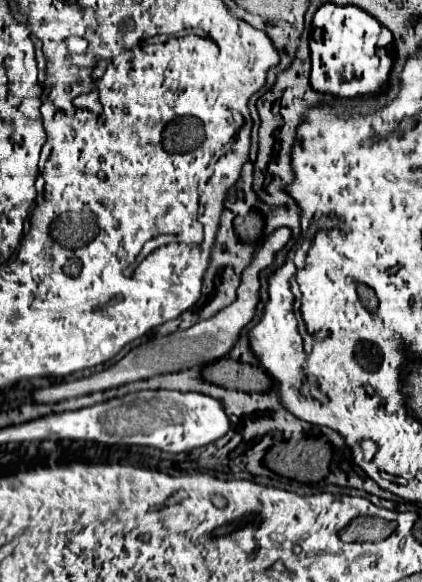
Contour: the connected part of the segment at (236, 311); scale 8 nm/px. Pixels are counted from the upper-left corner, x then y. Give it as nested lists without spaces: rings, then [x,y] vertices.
[[[287,227],[275,229],[271,235],[267,235],[263,239],[263,243],[257,247],[255,251],[255,259],[243,269],[241,275],[241,285],[237,291],[237,299],[223,307],[217,315],[213,315],[207,321],[199,321],[197,325],[193,325],[191,329],[173,333],[169,337],[161,337],[161,339],[151,339],[149,343],[141,343],[139,347],[131,349],[121,361],[117,361],[115,365],[93,373],[89,377],[81,377],[81,379],[73,379],[73,381],[61,381],[61,383],[53,383],[49,387],[41,387],[35,389],[29,397],[35,403],[55,403],[55,401],[63,401],[63,399],[73,399],[73,397],[81,397],[81,395],[89,395],[95,391],[105,391],[105,389],[113,389],[113,387],[121,387],[125,383],[133,383],[139,379],[149,379],[153,375],[161,375],[161,373],[177,373],[177,371],[185,371],[185,369],[193,369],[193,367],[203,367],[211,361],[221,359],[237,341],[241,329],[253,319],[255,315],[255,305],[257,305],[257,291],[259,291],[259,273],[261,269],[269,267],[275,259],[275,253],[289,241],[291,231]]]

